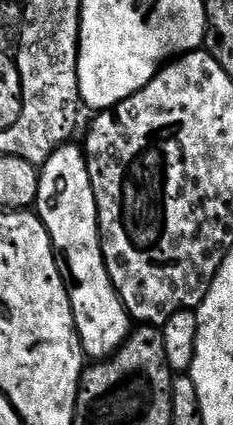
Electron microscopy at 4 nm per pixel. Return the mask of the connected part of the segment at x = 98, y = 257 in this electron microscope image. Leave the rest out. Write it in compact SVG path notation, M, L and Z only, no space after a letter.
M73 145L60 146L40 167L35 212L43 220L60 259L81 346L90 359L100 360L125 343L131 333L131 319L121 299L120 289L109 279L111 266L105 257L101 215L97 194L91 184L89 163L85 160L84 149Z

